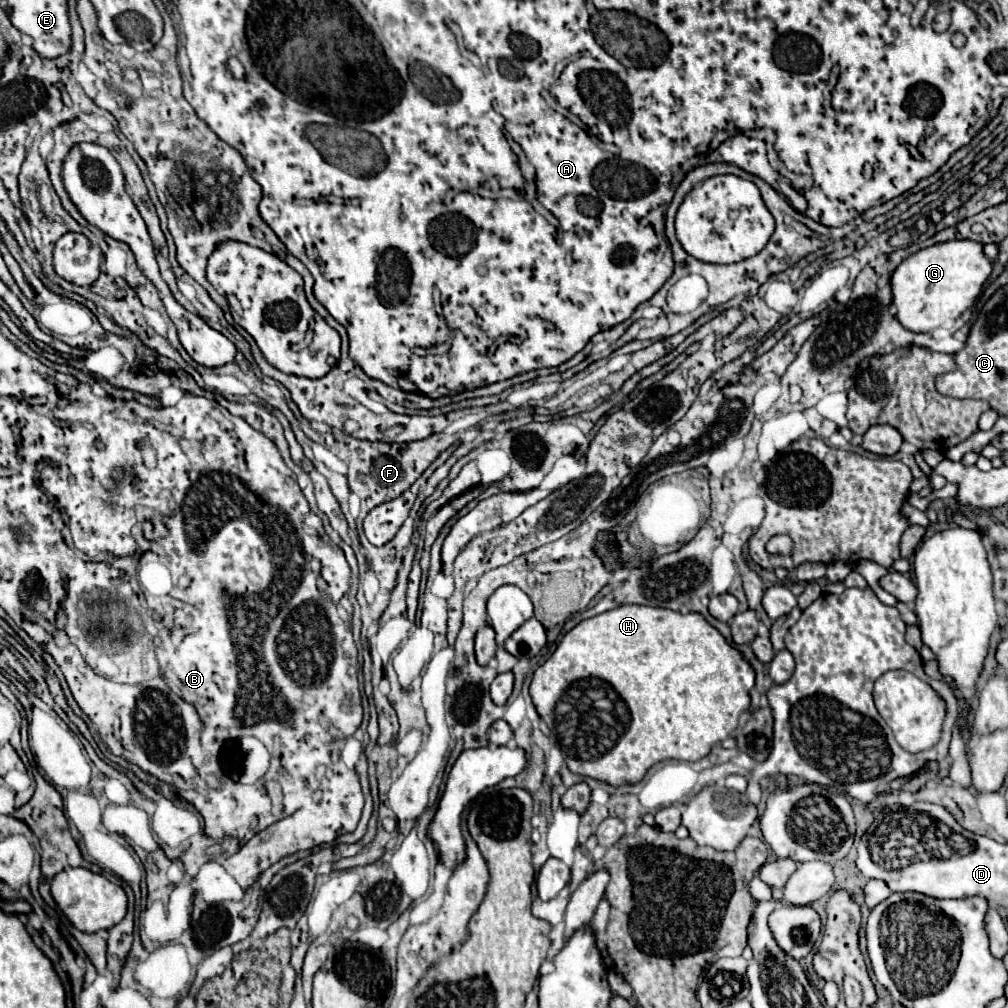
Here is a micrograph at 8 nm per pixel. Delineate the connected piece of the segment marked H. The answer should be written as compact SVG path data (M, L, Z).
M617 606L593 618L581 620L573 630L569 630L559 642L557 650L551 654L551 658L535 670L533 682L529 686L529 694L541 720L549 726L551 742L559 750L563 746L561 750L563 760L573 774L587 776L587 778L593 778L611 786L623 786L623 784L639 782L645 776L645 772L661 760L695 762L695 760L705 758L715 744L723 742L737 728L737 720L741 712L749 708L749 690L753 688L753 684L755 684L753 668L743 660L743 656L733 646L725 642L725 638L701 614L697 612L681 614L681 612L673 612L667 608L651 608L651 606Z

